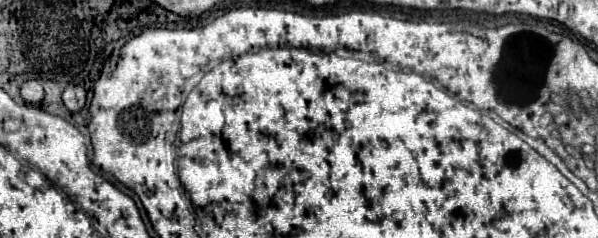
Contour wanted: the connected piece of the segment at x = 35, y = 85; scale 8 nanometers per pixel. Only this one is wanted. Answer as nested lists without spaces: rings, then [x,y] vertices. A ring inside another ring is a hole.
[[[26,81],[24,85],[22,85],[22,89],[20,89],[20,93],[22,93],[22,99],[28,103],[28,105],[38,105],[42,99],[44,99],[44,89],[42,89],[42,85],[38,83],[38,81]]]

